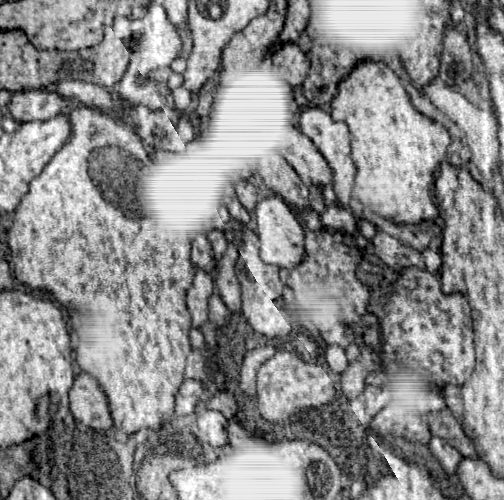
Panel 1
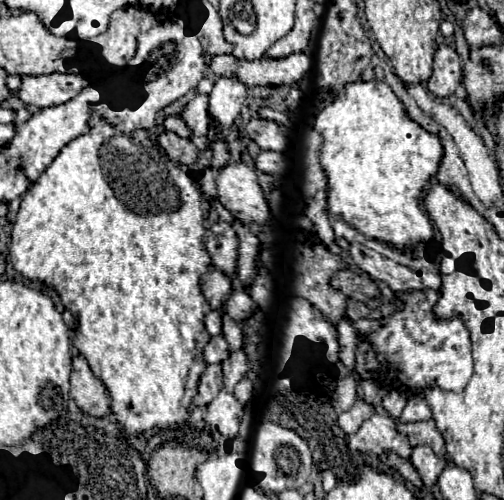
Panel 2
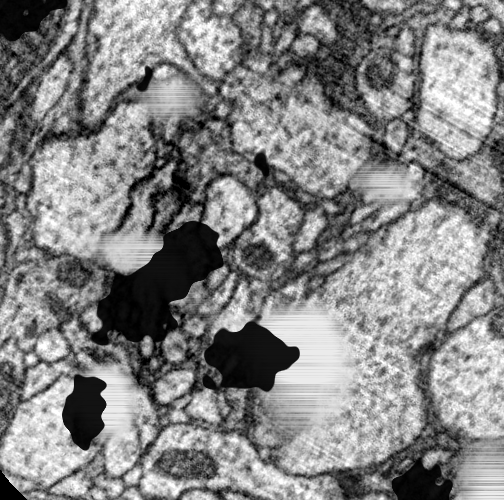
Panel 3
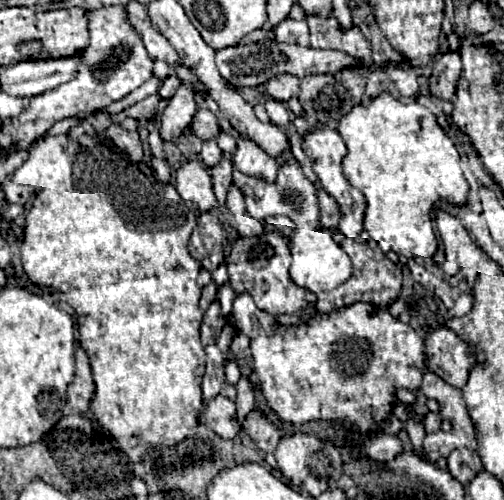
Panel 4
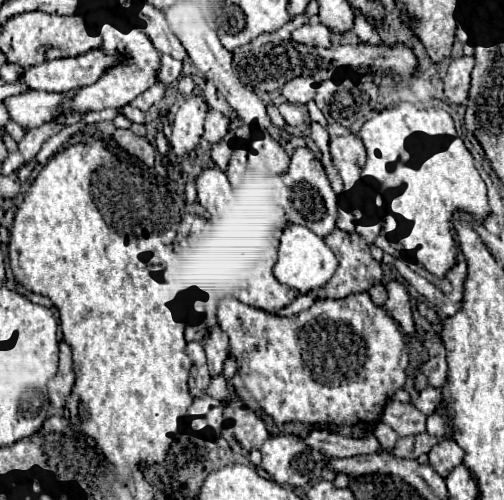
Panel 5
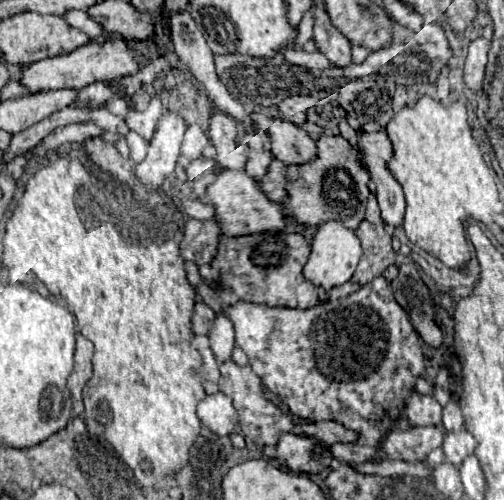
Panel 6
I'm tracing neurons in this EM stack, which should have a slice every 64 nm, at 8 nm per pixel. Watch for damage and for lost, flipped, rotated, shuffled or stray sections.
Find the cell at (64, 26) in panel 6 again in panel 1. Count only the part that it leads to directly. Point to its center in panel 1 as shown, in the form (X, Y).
(11, 63)

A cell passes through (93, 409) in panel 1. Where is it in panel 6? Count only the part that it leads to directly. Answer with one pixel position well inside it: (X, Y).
(84, 353)

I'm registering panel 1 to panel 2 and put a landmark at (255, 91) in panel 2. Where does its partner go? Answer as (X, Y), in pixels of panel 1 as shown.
(221, 72)

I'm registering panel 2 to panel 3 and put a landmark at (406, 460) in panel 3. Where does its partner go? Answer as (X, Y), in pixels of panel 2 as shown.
(2, 234)

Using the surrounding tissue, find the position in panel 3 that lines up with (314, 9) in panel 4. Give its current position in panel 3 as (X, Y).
(19, 345)

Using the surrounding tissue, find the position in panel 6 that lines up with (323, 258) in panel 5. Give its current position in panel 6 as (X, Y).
(351, 250)

